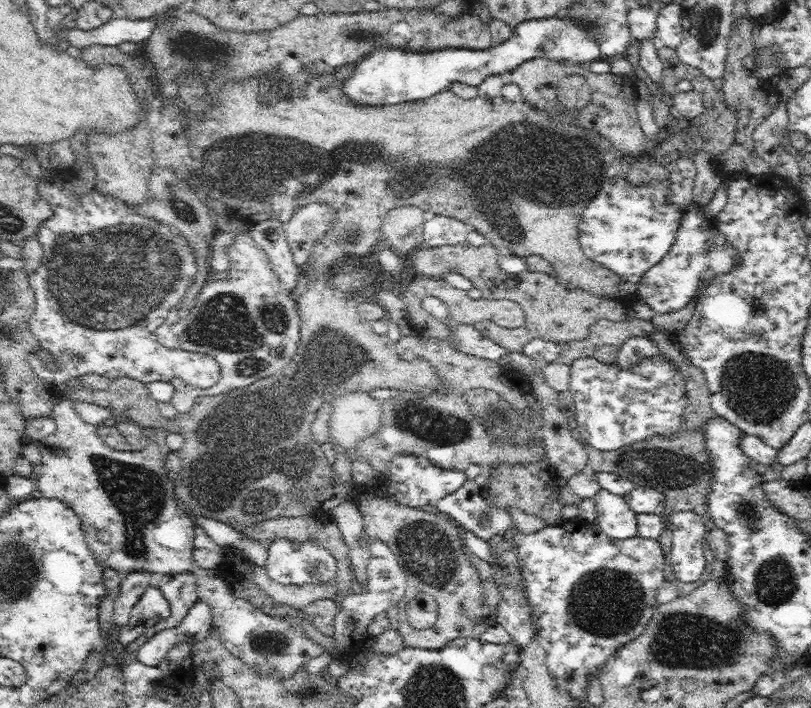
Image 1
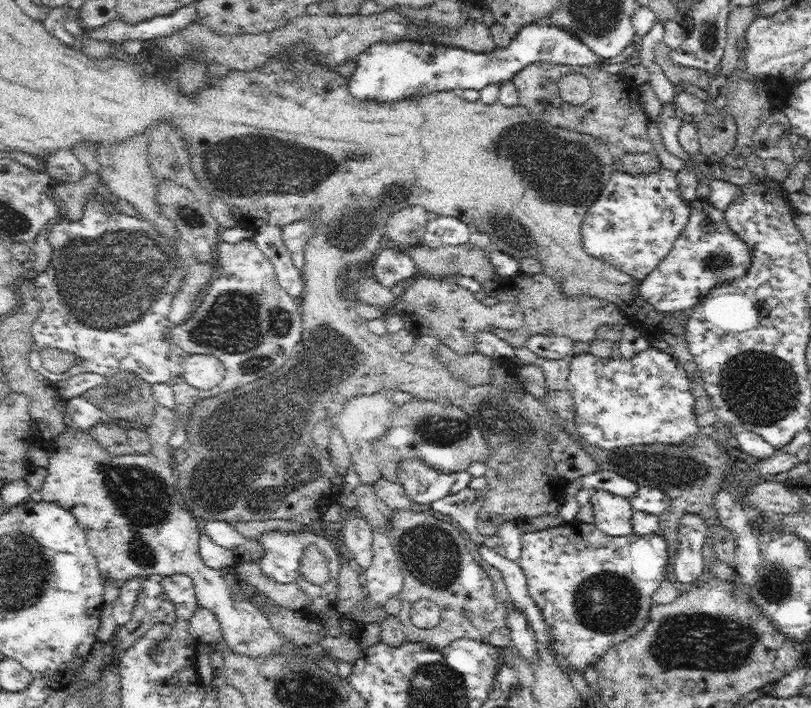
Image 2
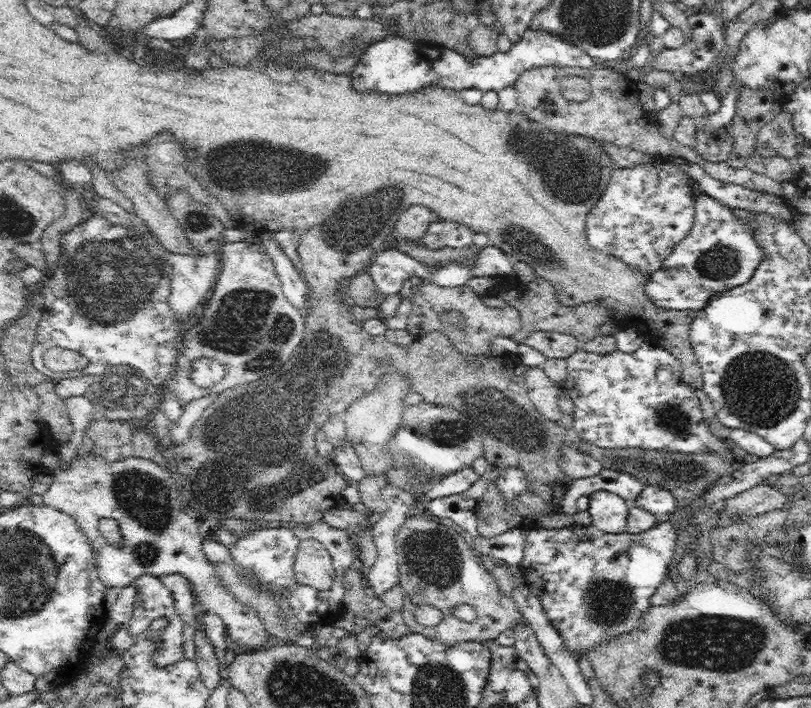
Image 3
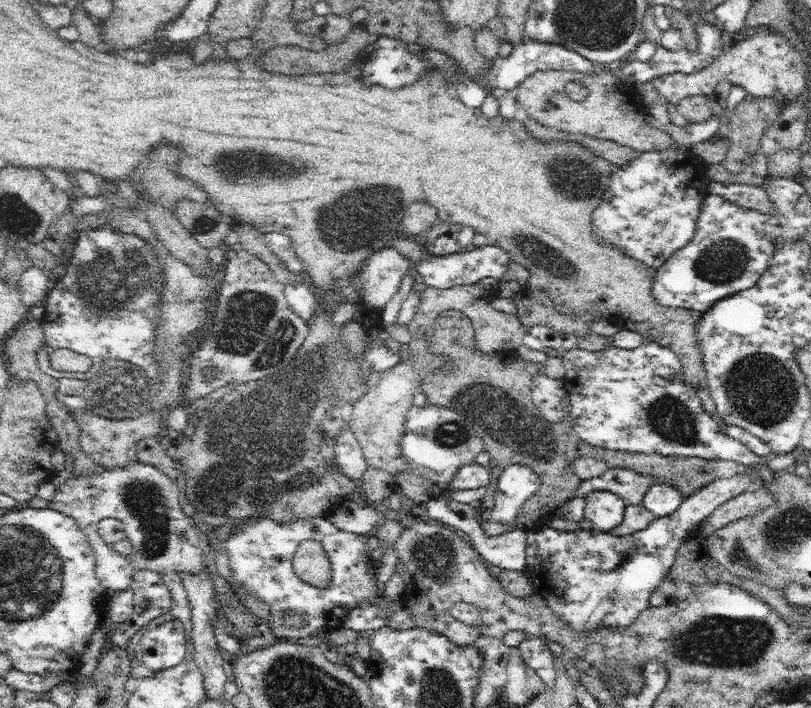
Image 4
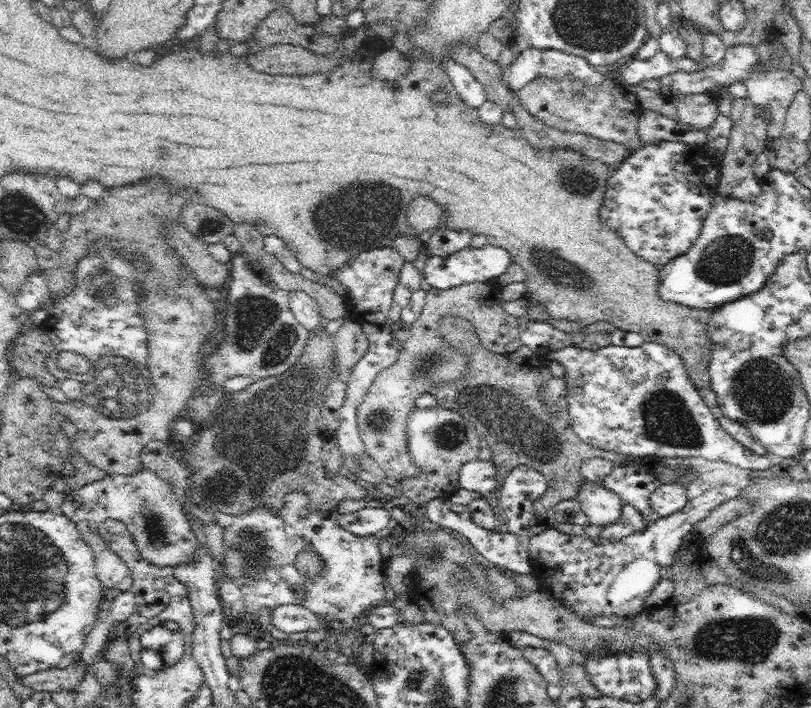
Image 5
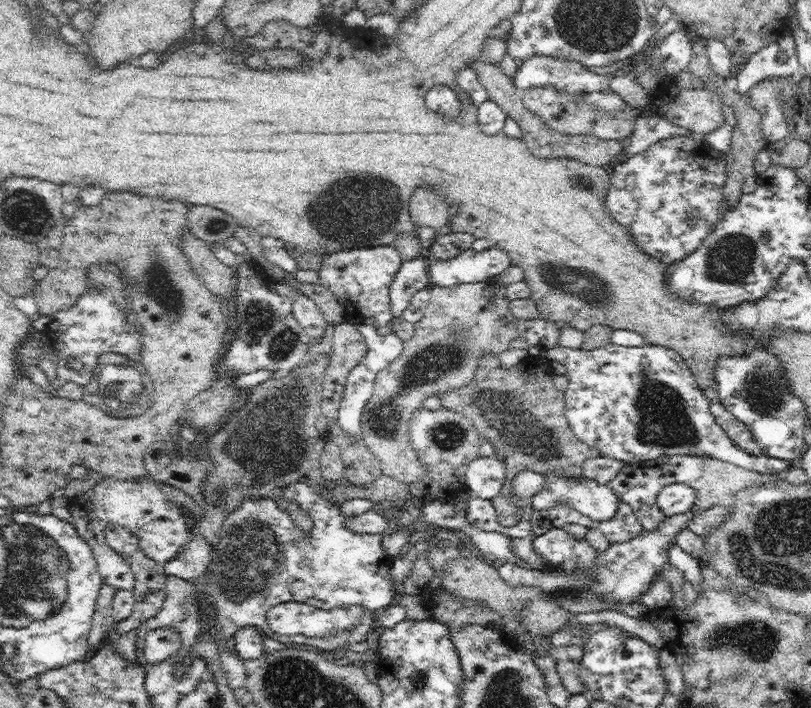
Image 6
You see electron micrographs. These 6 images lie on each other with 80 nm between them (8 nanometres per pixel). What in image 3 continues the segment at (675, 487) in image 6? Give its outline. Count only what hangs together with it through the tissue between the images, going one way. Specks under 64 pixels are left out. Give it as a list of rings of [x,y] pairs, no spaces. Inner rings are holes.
[[[648,484],[632,504],[654,514],[656,519],[662,522],[668,520],[668,516],[673,514],[676,499],[668,489],[660,485]]]

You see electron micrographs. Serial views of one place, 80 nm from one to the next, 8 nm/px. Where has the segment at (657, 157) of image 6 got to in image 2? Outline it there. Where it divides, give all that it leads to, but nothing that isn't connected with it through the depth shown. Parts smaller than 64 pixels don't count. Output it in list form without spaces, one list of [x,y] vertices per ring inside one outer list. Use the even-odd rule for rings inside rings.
[[[662,167],[647,175],[615,170],[594,204],[586,210],[581,224],[582,244],[588,255],[642,281],[670,252],[686,228],[688,216],[690,204],[682,199],[674,169]]]

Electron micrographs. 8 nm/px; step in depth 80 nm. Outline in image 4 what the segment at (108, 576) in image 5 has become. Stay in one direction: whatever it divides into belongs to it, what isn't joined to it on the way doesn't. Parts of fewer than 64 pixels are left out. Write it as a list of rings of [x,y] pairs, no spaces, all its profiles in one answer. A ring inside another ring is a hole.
[[[139,461],[136,463],[128,464],[128,466],[124,466],[124,468],[105,468],[104,472],[100,472],[100,474],[90,474],[90,476],[86,476],[85,474],[71,474],[68,480],[64,481],[63,487],[56,487],[56,492],[54,492],[54,496],[52,496],[52,500],[48,502],[48,506],[53,510],[62,512],[71,518],[76,520],[78,527],[81,532],[88,537],[88,542],[92,552],[95,556],[95,573],[99,583],[103,586],[105,590],[112,589],[116,592],[124,589],[128,589],[132,584],[133,576],[136,574],[136,571],[140,569],[148,569],[150,571],[160,572],[162,574],[163,570],[174,570],[176,572],[188,572],[188,573],[197,573],[200,572],[205,566],[206,562],[204,562],[204,554],[202,553],[202,546],[200,546],[200,539],[198,538],[198,530],[197,526],[192,517],[188,518],[186,514],[184,514],[182,510],[182,505],[180,505],[180,489],[176,483],[176,480],[172,480],[165,472],[158,470],[155,466],[152,466],[148,463],[140,463]],[[113,517],[117,520],[121,521],[123,528],[125,529],[126,535],[130,539],[132,543],[133,550],[131,555],[122,556],[116,551],[112,550],[104,541],[103,538],[98,533],[99,523],[106,518]]]

